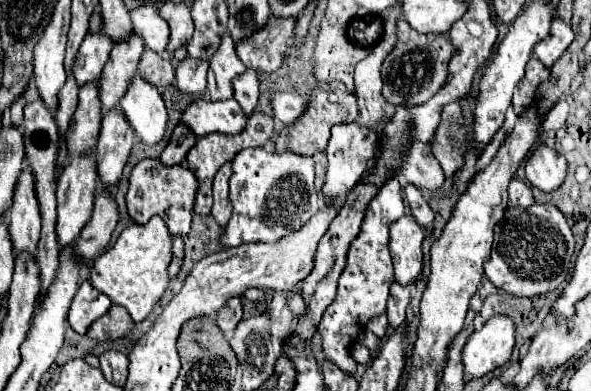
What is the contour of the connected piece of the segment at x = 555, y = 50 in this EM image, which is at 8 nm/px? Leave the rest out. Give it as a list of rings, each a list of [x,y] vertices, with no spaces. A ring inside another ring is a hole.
[[[556,17],[552,21],[550,35],[546,39],[542,39],[540,43],[536,43],[534,55],[544,63],[544,67],[552,67],[552,63],[556,63],[556,59],[560,59],[560,55],[570,47],[572,41],[574,41],[572,27]]]

